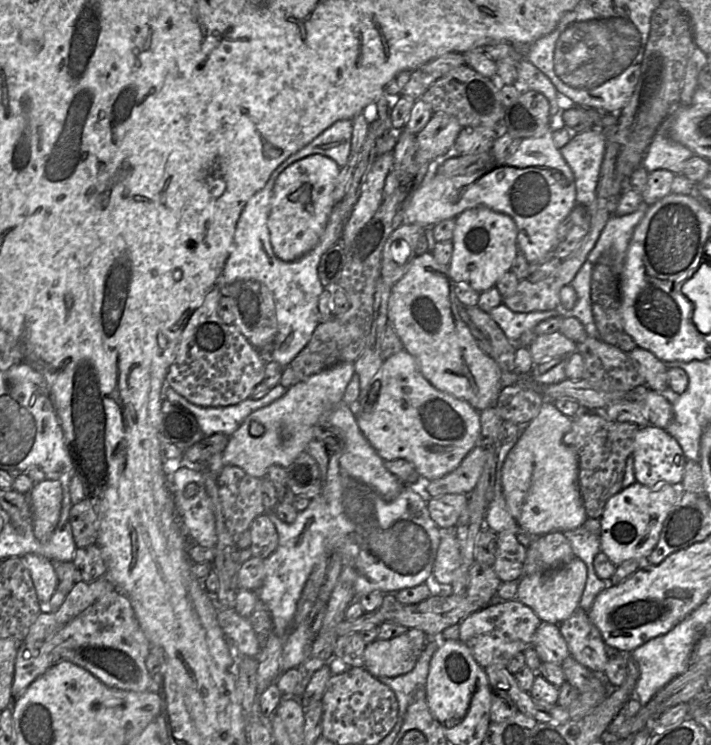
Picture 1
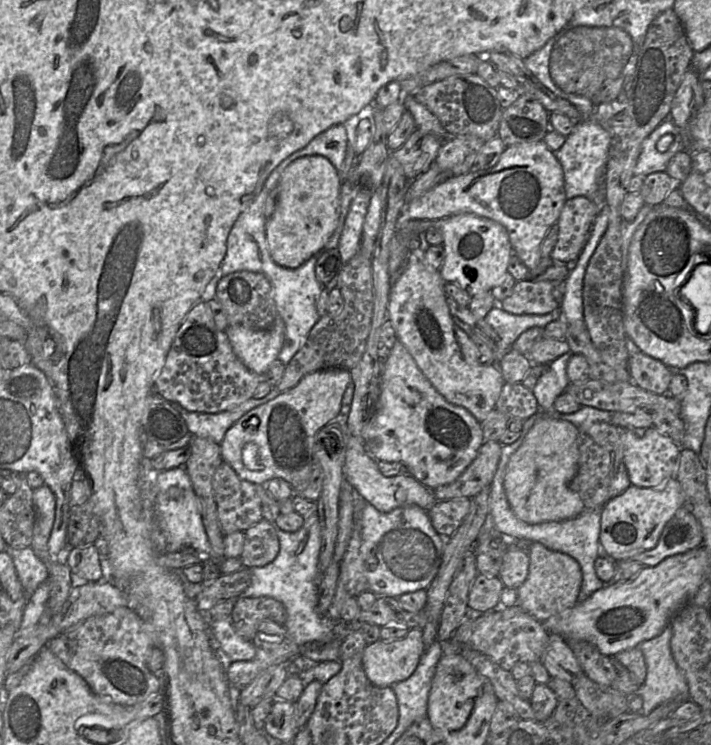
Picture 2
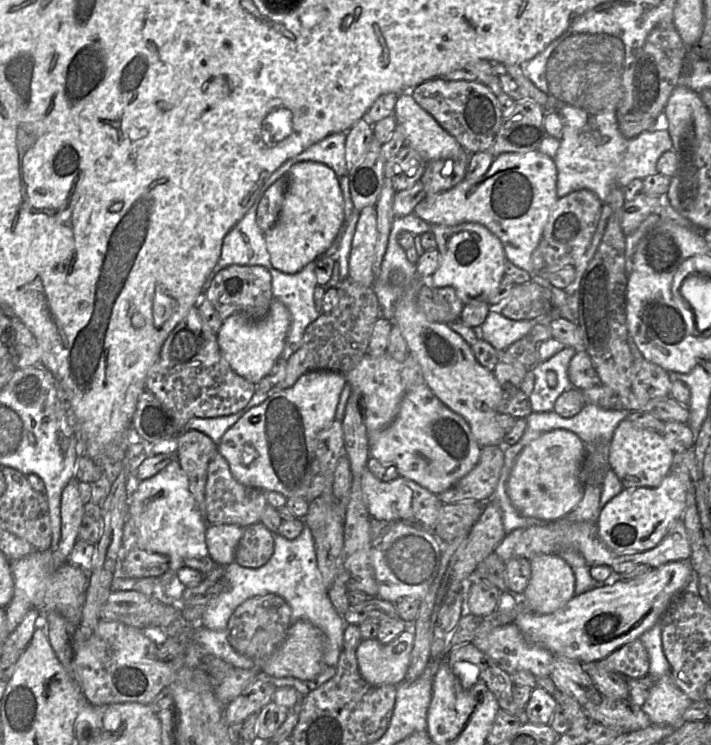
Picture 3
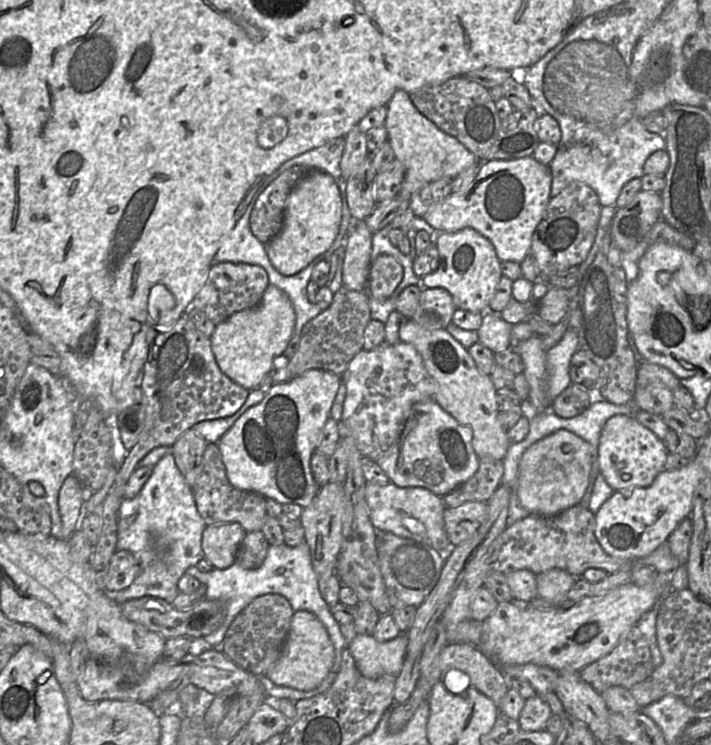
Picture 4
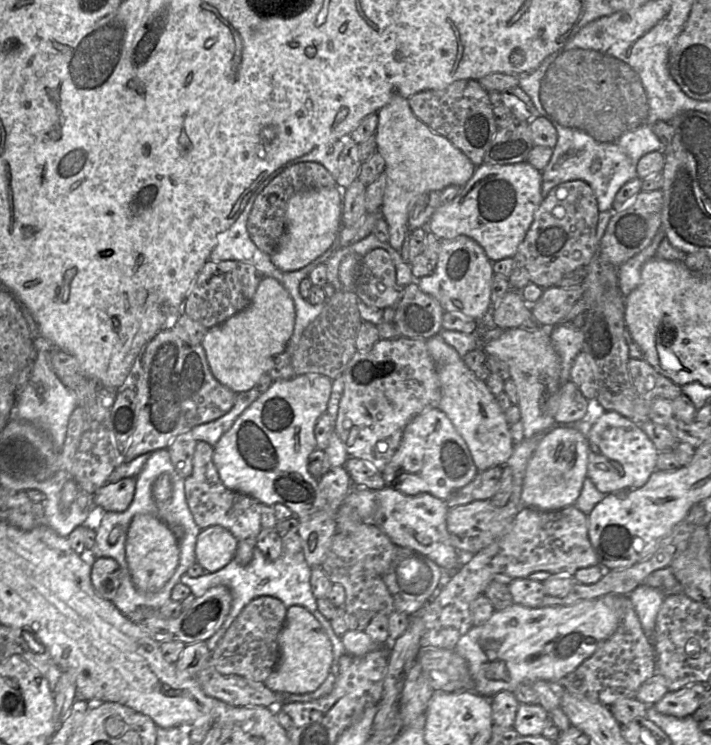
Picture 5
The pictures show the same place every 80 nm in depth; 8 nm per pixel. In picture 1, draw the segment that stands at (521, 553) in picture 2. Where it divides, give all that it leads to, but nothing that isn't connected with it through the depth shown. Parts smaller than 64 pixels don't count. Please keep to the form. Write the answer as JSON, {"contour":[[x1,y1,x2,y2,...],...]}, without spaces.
{"contour":[[501,532,497,537,498,546,493,570,502,582,519,581,523,576,527,548,518,542,516,534]]}

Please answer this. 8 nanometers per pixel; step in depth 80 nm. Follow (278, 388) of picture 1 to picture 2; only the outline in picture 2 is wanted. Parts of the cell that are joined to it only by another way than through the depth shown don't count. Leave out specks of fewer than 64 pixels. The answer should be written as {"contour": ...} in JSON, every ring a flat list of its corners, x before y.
{"contour":[[272,388,263,398,250,398,233,409,218,413,192,412,183,409,176,403,176,409,184,418,188,430,193,436,209,438,220,444,227,430,251,409,269,402,277,397,281,391]]}

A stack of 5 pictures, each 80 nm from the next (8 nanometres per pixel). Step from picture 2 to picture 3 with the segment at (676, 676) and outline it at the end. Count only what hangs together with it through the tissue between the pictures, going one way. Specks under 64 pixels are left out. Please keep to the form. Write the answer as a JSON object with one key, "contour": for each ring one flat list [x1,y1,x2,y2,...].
{"contour":[[655,624,643,633,640,639,649,655,649,674,655,679,655,683,649,689,648,697,641,710,649,717,651,723,656,725,670,725,676,728,680,727,684,723,683,714,692,703,692,700,673,681,671,666,663,650,660,624]]}

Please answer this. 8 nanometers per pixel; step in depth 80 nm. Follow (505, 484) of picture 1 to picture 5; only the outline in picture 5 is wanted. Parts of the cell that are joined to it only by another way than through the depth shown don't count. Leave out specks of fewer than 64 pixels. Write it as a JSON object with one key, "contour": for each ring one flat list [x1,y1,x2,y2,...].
{"contour":[[553,425,542,435,527,463,521,490,523,506,541,511,557,511,574,505,587,478,588,453,588,441,578,430]]}

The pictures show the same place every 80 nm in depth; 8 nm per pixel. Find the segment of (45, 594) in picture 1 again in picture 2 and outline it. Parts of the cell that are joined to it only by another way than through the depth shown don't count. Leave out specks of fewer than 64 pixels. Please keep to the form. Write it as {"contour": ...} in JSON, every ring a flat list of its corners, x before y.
{"contour":[[8,546,6,552,13,561,25,594,29,597,41,583,48,579,49,572,46,564,31,547]]}

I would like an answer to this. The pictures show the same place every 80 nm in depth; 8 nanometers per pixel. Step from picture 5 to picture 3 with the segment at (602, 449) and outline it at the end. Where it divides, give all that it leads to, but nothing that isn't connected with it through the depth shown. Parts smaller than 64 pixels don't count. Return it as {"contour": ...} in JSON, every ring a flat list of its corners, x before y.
{"contour":[[624,419,618,424,610,440,608,464,624,488,656,487,671,472,674,454,661,433,638,427]]}

